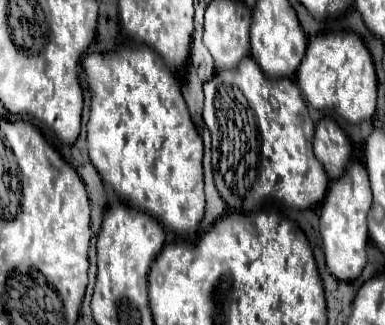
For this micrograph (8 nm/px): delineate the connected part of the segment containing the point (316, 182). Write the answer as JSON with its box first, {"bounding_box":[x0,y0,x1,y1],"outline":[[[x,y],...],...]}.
{"bounding_box":[203,57,329,213],"outline":[[[245,57],[237,69],[219,71],[205,83],[205,109],[203,119],[213,137],[213,171],[215,185],[231,211],[251,213],[261,207],[265,199],[279,199],[287,207],[307,209],[317,205],[327,191],[329,177],[321,161],[313,155],[313,121],[301,99],[299,87],[291,79],[269,79],[257,67],[253,57]]]}

